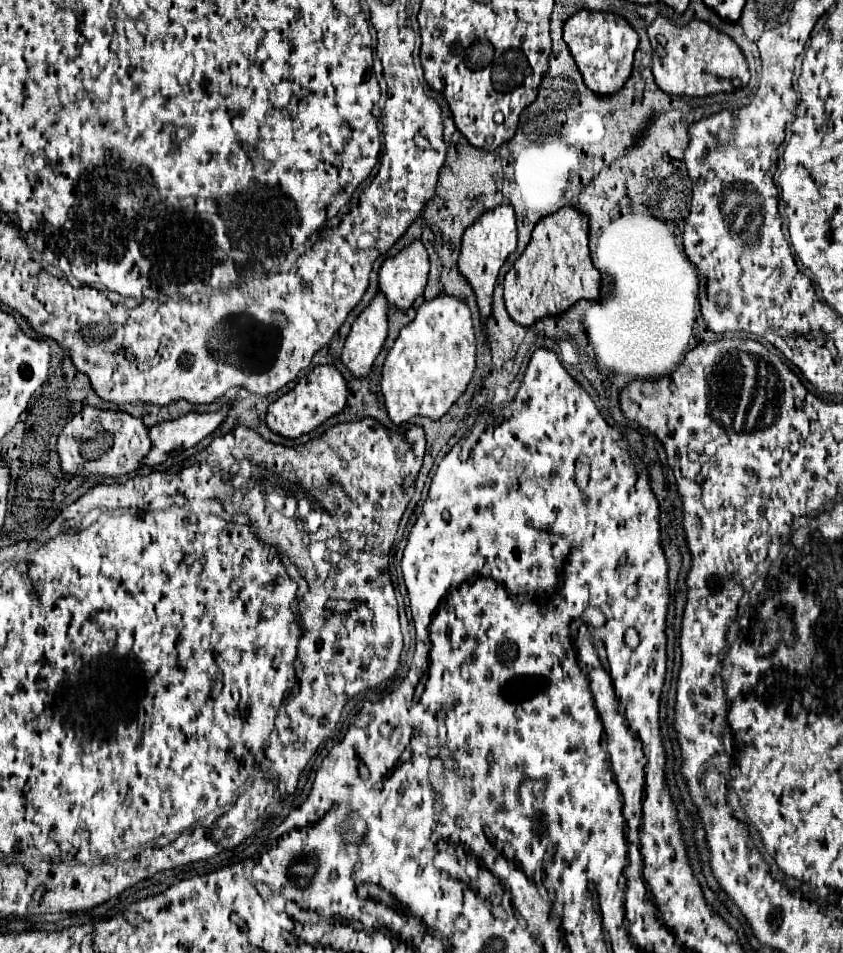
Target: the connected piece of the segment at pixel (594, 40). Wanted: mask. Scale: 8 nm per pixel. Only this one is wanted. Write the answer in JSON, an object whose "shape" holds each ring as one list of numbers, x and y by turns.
{"shape":[[578,11,564,23,564,41,588,89,598,95,612,95,622,89,622,85,632,73,634,51,638,47,638,35,626,23,626,19,612,13]]}

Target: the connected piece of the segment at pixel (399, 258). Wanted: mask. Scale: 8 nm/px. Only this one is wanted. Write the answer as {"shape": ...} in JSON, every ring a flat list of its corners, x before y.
{"shape":[[420,241,388,257,380,267,380,291,390,307,410,309,428,281,428,253]]}

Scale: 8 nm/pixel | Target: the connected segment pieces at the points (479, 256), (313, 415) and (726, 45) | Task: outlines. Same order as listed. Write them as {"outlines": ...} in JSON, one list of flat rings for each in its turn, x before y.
{"outlines":[[[500,205,500,207,484,213,474,225,470,225,464,231,458,269,460,269,460,275,470,283,470,287,476,295,482,325,486,323,486,319,490,317,490,311,492,311,492,291,496,285,498,271,500,271,502,263,508,259,508,255,514,253,514,249,516,249,516,215,514,215,514,209,510,209,510,205]],[[318,365,306,377,302,377,294,389,290,389,282,397,278,397,268,407,266,425,268,425,268,429,272,429,274,433,278,433,282,437,296,439,304,433,314,431,326,419,338,415,346,405,346,397,348,397,348,387,346,387,346,381,342,379,340,371,334,365]],[[656,17,648,27,648,37,654,49,654,81,668,95,706,97,714,93,730,93,744,89,750,79,748,63,738,45,704,21,690,21,686,27,678,27,666,17]]]}

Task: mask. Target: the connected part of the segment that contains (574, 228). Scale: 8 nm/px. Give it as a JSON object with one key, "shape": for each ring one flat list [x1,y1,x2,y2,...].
{"shape":[[562,207,536,223,526,251,514,263,514,271,516,279,506,285,504,301,512,321,522,327,544,317,558,317,580,299,600,301,600,273,590,259,588,219,576,207]]}

